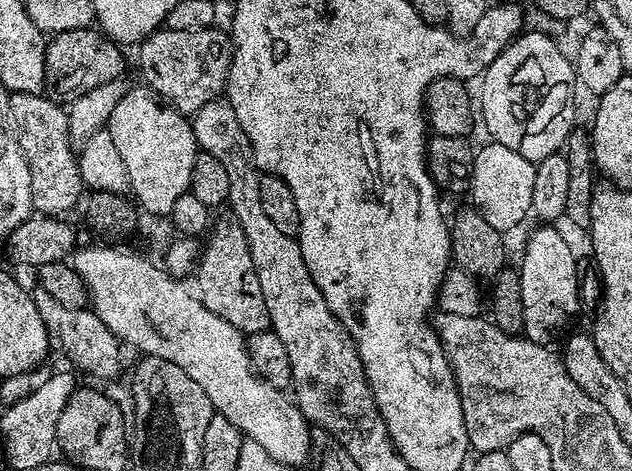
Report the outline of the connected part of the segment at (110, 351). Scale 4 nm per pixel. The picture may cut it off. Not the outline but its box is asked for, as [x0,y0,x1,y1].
[32,287,122,377]

